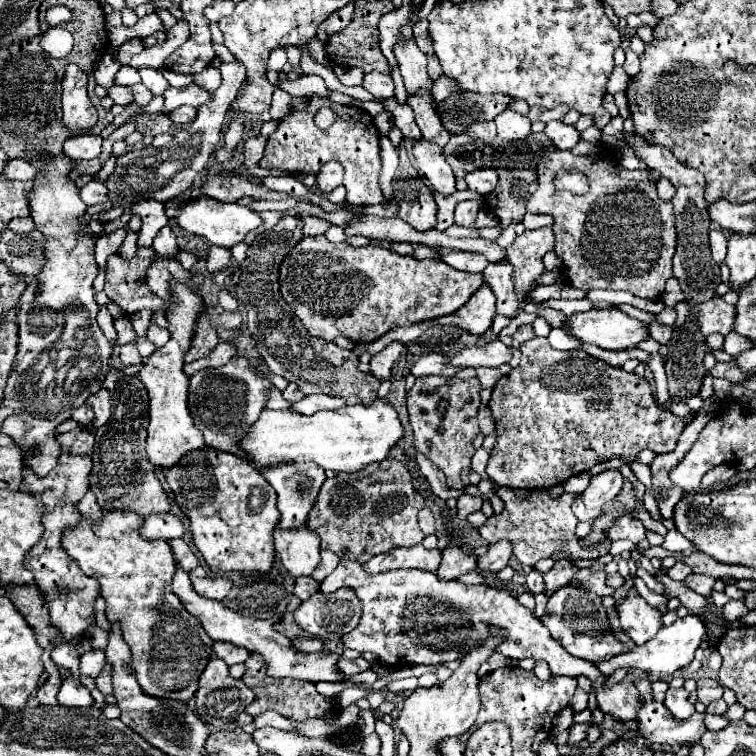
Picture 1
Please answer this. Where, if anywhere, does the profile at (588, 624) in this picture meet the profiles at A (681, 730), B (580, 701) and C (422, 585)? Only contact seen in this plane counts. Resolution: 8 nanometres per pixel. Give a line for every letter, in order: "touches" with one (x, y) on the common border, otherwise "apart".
A: apart
B: apart
C: touches (562, 645)

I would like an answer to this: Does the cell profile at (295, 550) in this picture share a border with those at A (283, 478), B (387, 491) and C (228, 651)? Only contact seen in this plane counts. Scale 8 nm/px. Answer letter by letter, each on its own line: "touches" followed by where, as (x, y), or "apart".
A: touches (290, 527)
B: touches (316, 533)
C: apart

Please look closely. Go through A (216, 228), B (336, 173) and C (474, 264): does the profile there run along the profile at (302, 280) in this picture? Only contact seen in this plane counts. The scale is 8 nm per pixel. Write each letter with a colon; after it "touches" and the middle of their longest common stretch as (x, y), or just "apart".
A: apart
B: apart
C: touches (459, 269)

